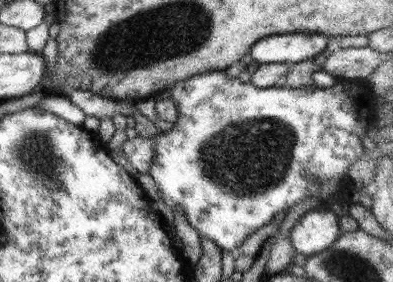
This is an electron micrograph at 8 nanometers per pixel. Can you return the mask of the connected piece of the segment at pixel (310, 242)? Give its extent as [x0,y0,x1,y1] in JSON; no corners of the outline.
[288,210,343,258]

